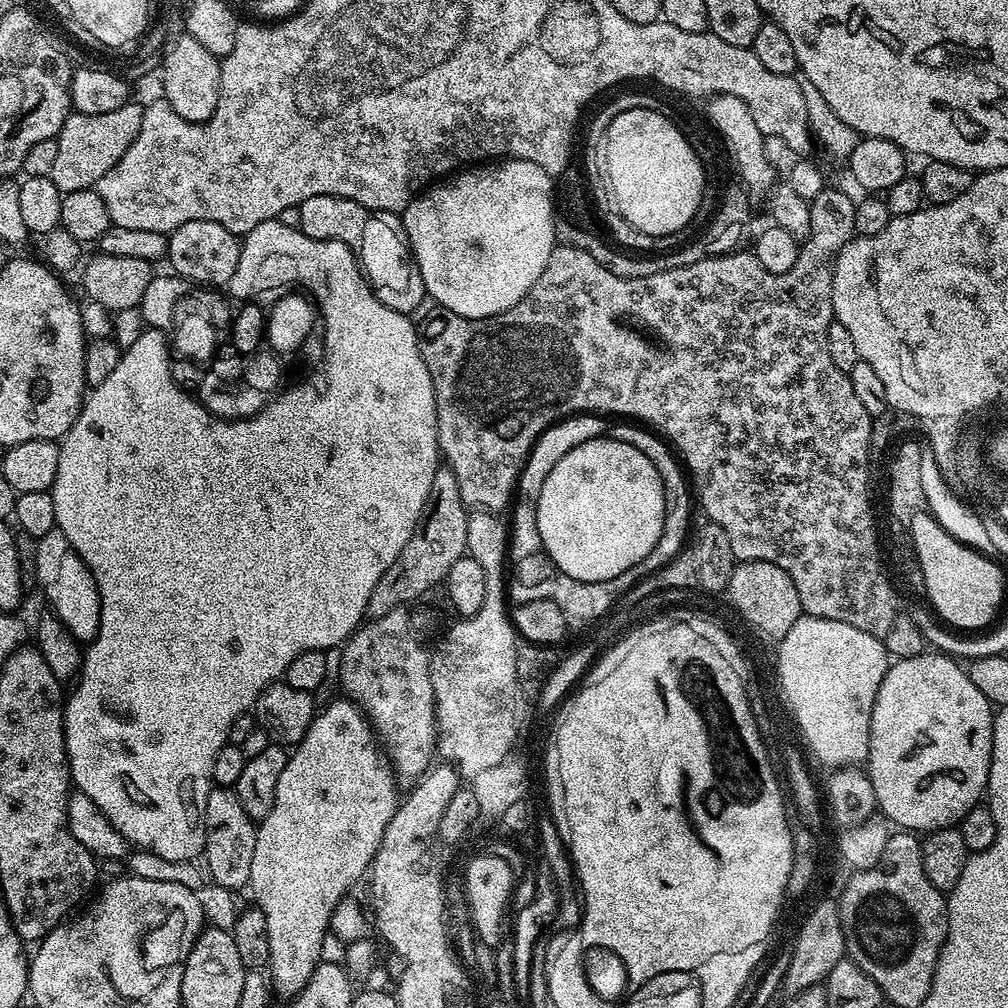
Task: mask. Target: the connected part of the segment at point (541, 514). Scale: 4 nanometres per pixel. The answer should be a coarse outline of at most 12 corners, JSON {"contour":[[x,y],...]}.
{"contour":[[629,441],[575,446],[542,483],[547,559],[582,582],[640,564],[662,478]]}

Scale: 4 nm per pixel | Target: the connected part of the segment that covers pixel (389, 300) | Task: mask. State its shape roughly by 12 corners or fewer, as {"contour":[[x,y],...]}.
{"contour":[[337,196],[306,198],[300,231],[356,255],[377,298],[426,300],[404,221]]}

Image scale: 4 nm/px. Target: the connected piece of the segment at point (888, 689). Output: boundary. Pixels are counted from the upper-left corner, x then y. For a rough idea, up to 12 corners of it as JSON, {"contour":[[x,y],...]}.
{"contour":[[951,655],[889,663],[866,771],[913,834],[981,803],[994,705]]}

